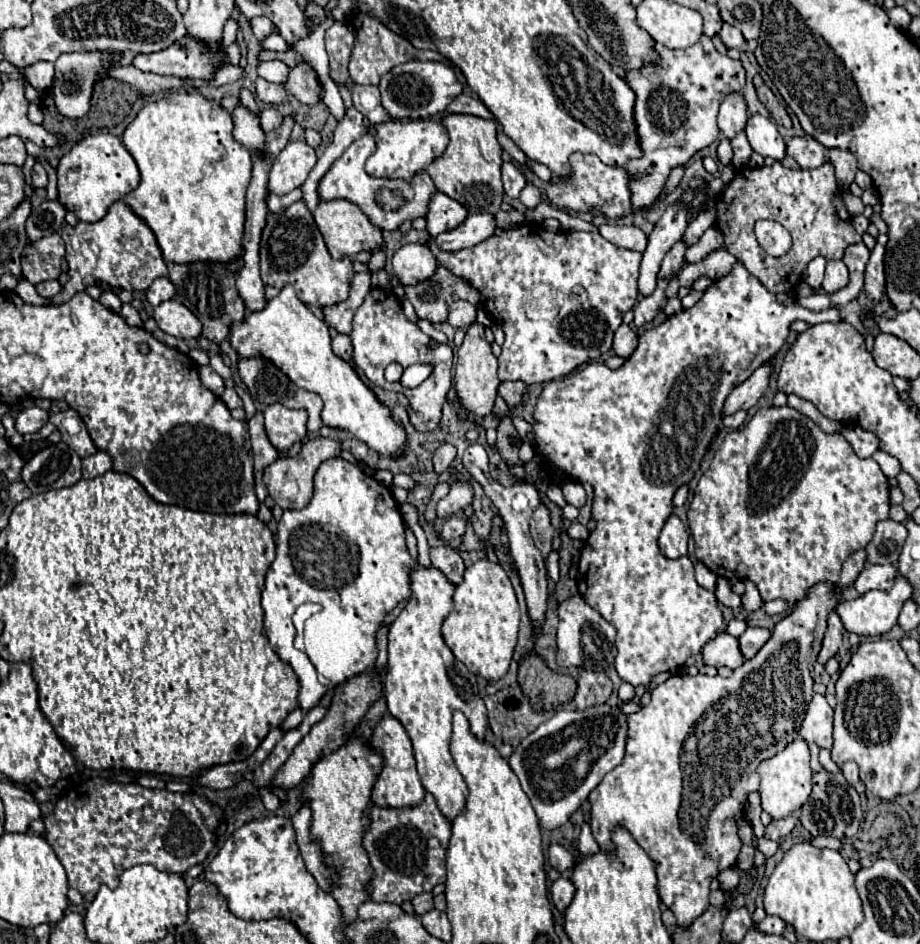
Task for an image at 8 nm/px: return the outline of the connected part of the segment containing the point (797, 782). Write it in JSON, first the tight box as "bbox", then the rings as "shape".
{"bbox":[757,737,813,819],"shape":[[[801,737],[795,739],[791,745],[787,745],[785,751],[763,761],[757,771],[761,775],[761,787],[759,787],[761,807],[773,819],[785,819],[803,807],[803,803],[807,801],[807,797],[811,793],[813,771],[809,767],[809,747]]]}

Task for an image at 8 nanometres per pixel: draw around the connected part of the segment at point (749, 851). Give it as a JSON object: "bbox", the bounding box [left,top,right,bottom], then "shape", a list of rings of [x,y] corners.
{"bbox":[737,847,755,871],"shape":[[[745,847],[745,849],[741,849],[739,859],[737,859],[737,867],[743,869],[743,871],[751,869],[751,867],[753,867],[753,853],[755,853],[753,847]]]}

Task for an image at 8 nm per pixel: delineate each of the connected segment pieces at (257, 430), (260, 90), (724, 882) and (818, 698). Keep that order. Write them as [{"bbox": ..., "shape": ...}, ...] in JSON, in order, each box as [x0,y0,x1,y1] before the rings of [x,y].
[{"bbox":[249,413,279,471],"shape":[[[255,413],[253,419],[249,419],[249,437],[251,437],[251,447],[253,447],[253,459],[255,459],[255,469],[263,471],[269,467],[275,459],[279,459],[277,449],[271,445],[271,441],[265,435],[263,429],[263,415]]]},{"bbox":[255,79,287,105],"shape":[[[257,79],[255,81],[255,93],[257,97],[267,103],[267,105],[281,105],[281,103],[287,103],[287,89],[285,89],[285,83],[269,83],[265,79]]]},{"bbox":[717,867,739,891],"shape":[[[735,867],[725,869],[725,871],[721,871],[717,875],[717,881],[719,881],[719,885],[721,885],[723,891],[733,891],[737,887],[737,883],[739,883],[739,873],[737,873]]]},{"bbox":[799,695,833,749],"shape":[[[813,695],[807,715],[803,719],[803,725],[799,729],[799,735],[807,743],[815,743],[819,747],[831,749],[831,735],[833,735],[833,709],[825,701],[823,695]]]}]

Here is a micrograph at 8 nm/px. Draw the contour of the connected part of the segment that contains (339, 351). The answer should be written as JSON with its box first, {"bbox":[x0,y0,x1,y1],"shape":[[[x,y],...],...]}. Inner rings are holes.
{"bbox":[333,335,353,361],"shape":[[[337,335],[333,339],[333,353],[345,361],[351,361],[353,357],[353,345],[351,345],[351,339],[349,335]]]}

